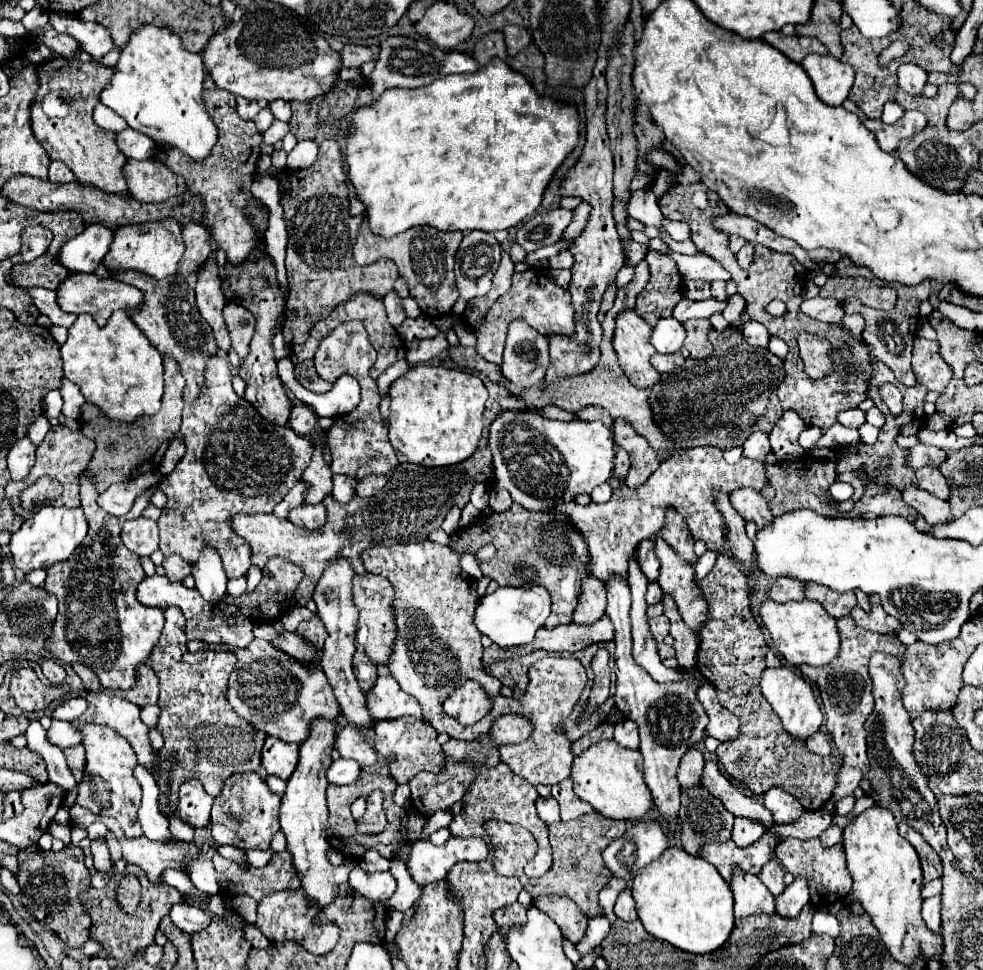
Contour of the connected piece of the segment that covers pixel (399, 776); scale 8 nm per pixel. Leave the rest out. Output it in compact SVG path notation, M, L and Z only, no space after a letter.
M398 717L390 721L376 721L374 723L374 749L380 753L384 759L388 759L388 769L390 775L396 779L398 785L408 783L416 773L420 771L430 771L430 773L440 773L444 765L444 753L438 743L438 733L432 725L426 721L414 721L412 717Z

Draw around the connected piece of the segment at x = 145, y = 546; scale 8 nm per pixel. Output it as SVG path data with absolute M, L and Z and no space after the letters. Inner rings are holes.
M138 517L134 521L126 521L122 529L124 545L138 553L140 557L152 555L158 549L158 525L152 519Z

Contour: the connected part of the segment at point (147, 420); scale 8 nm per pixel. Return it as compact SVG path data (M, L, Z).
M164 357L164 397L162 397L162 407L154 417L142 417L142 421L134 423L120 423L120 421L108 421L100 409L92 403L82 405L82 431L88 433L90 437L96 433L96 451L88 463L88 469L96 477L96 489L104 493L110 485L130 481L142 473L156 473L160 469L162 457L166 449L170 447L172 439L180 431L180 415L184 409L182 403L182 389L184 389L184 377L174 361L166 361Z

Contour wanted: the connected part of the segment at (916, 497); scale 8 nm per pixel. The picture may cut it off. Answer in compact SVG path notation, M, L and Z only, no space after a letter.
M908 485L902 491L902 499L914 507L926 521L930 521L932 525L938 523L948 523L950 521L950 507L946 501L934 497L932 493L916 487L916 485Z

